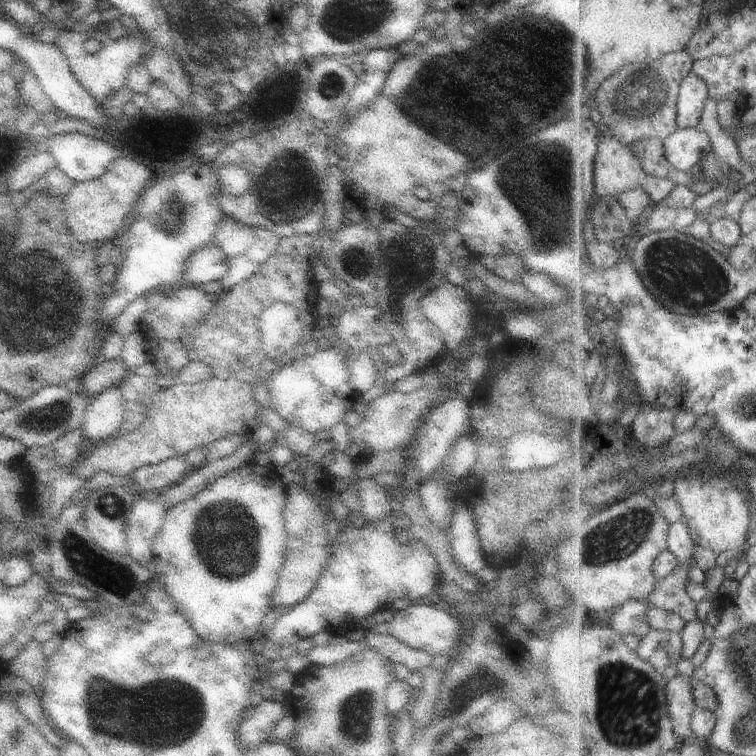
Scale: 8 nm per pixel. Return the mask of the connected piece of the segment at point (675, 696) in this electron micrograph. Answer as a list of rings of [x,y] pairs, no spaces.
[[[678,673],[669,680],[666,688],[668,708],[672,714],[676,736],[686,737],[694,741],[696,734],[692,730],[692,719],[697,709],[696,694],[694,694],[693,676]]]

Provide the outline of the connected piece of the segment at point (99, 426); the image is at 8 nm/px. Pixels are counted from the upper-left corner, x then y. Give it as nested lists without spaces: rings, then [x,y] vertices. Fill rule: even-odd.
[[[120,386],[107,388],[102,394],[89,398],[82,432],[86,434],[90,447],[116,436],[124,424],[124,414],[126,402]]]

